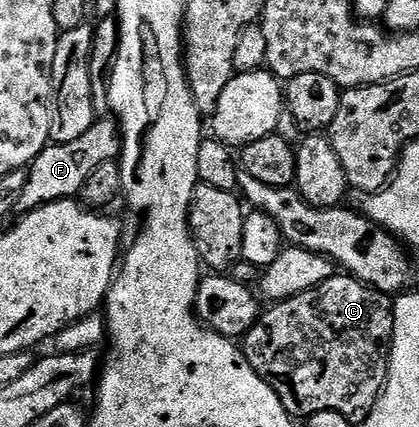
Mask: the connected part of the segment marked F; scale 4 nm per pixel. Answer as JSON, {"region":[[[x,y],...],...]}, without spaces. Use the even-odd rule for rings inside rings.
{"region":[[[97,119],[92,124],[90,131],[84,132],[79,139],[73,139],[71,143],[50,143],[32,161],[26,170],[26,187],[22,187],[22,195],[18,195],[16,208],[21,214],[32,213],[38,207],[49,205],[55,201],[66,201],[75,198],[82,191],[82,183],[86,183],[86,178],[107,161],[115,161],[120,156],[120,146],[122,138],[120,126],[115,120]]]}

